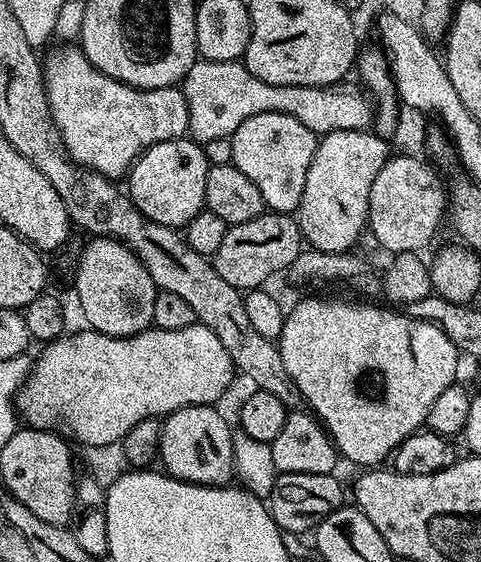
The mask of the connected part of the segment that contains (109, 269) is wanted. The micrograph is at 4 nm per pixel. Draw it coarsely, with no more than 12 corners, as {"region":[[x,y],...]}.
{"region":[[93,237],[74,283],[93,330],[152,326],[150,272],[118,238]]}

